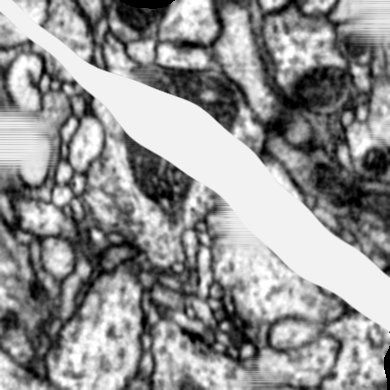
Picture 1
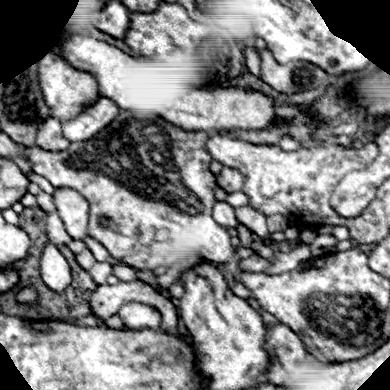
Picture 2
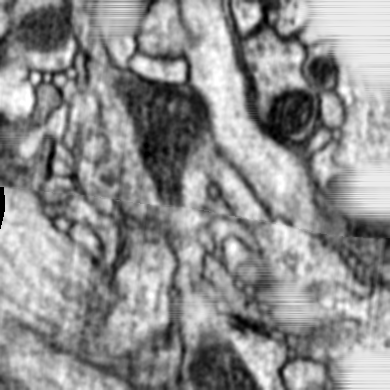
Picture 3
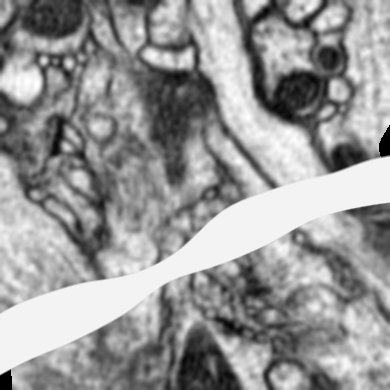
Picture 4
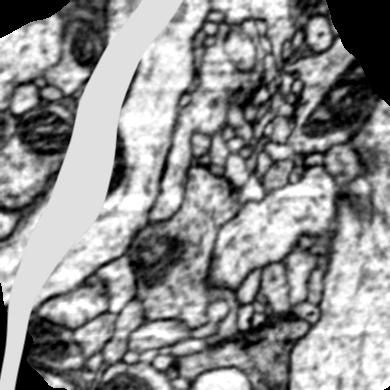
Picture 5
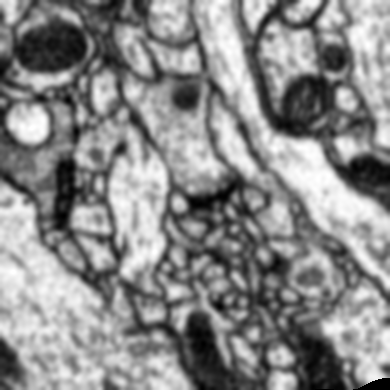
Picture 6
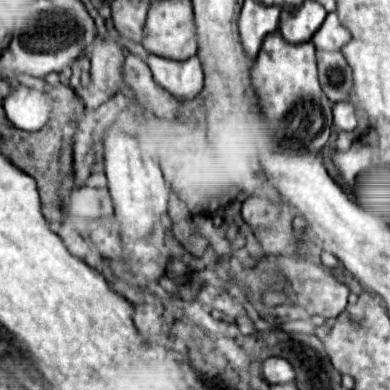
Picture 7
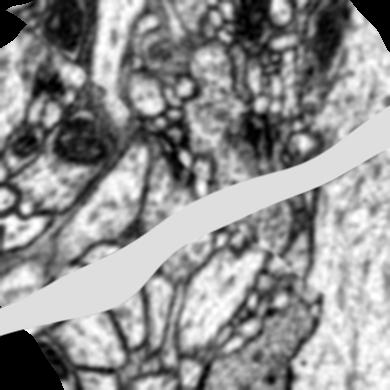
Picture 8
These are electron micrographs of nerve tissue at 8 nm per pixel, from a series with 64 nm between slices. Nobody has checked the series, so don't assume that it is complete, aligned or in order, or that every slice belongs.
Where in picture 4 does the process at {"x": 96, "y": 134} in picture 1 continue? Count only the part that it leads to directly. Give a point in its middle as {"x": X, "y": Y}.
{"x": 94, "y": 82}

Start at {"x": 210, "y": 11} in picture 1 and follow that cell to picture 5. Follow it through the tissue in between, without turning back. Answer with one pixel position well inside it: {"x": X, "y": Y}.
{"x": 73, "y": 309}

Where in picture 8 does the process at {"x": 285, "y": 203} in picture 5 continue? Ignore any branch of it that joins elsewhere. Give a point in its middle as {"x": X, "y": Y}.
{"x": 212, "y": 298}

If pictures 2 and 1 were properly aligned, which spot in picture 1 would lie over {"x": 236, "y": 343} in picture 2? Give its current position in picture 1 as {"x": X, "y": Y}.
{"x": 105, "y": 346}

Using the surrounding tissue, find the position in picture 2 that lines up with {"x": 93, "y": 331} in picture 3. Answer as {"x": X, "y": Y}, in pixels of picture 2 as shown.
{"x": 210, "y": 374}

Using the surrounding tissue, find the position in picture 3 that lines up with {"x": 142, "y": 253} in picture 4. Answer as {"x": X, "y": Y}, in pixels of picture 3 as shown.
{"x": 160, "y": 262}

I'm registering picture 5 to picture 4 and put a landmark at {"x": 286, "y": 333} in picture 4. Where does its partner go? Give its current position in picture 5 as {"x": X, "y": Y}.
{"x": 281, "y": 55}

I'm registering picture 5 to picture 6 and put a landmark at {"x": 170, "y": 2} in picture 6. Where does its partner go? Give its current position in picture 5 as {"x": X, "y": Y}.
{"x": 67, "y": 312}

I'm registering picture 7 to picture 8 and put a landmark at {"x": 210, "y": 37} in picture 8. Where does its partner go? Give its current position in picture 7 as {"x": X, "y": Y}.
{"x": 291, "y": 297}

